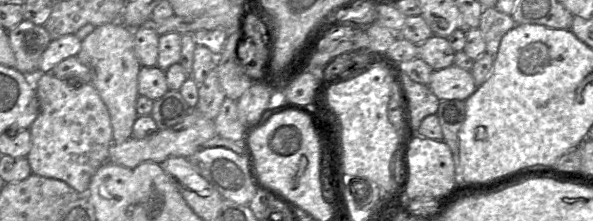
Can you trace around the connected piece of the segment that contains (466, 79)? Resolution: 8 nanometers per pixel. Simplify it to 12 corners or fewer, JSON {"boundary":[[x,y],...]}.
{"boundary":[[453,65],[433,71],[428,87],[440,101],[466,101],[478,86]]}

